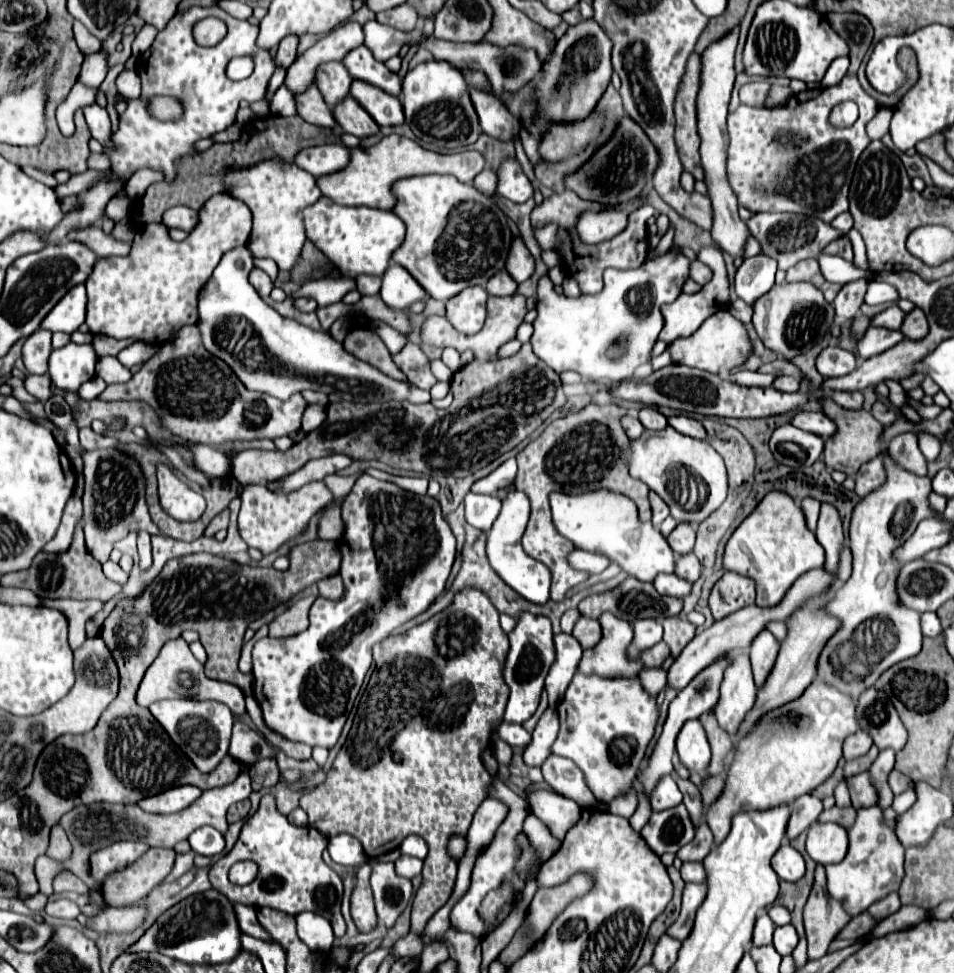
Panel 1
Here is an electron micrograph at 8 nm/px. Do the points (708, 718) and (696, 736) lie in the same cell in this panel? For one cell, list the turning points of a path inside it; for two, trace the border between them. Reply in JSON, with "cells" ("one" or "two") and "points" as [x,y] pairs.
{"cells":"two","points":[[699,719],[702,722],[704,729],[706,730],[708,741],[711,747],[711,761],[709,767],[707,768],[707,771]]}

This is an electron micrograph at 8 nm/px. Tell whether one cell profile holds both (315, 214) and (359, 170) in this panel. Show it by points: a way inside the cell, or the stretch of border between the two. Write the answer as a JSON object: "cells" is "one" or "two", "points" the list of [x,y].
{"cells":"two","points":[[321,196],[329,197],[334,203],[339,203],[340,205],[352,207],[366,206],[393,211]]}

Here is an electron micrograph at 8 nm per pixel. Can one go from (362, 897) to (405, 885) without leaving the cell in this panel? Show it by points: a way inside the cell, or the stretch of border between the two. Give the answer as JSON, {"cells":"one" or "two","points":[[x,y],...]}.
{"cells":"two","points":[[372,867],[371,888],[373,889],[373,898],[375,899],[375,910],[377,913],[378,924]]}

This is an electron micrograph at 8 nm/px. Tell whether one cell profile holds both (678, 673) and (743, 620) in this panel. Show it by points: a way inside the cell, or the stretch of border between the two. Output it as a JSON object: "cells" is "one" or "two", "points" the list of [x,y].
{"cells":"one","points":[[713,647]]}

